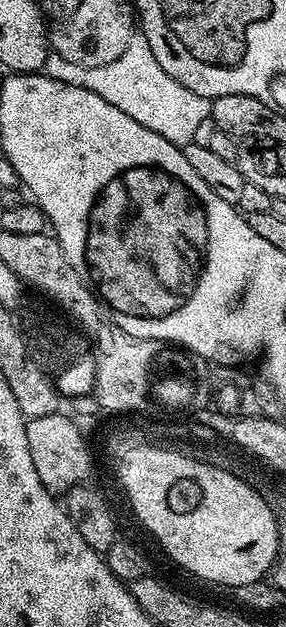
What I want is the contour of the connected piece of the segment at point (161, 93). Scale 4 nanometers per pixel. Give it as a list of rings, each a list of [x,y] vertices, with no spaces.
[[[141,33],[131,36],[124,53],[116,61],[108,61],[108,65],[81,67],[59,55],[47,54],[44,74],[68,85],[80,85],[96,93],[96,97],[104,97],[108,105],[116,105],[120,113],[128,113],[144,129],[152,129],[152,133],[160,133],[160,137],[179,145],[193,143],[197,126],[210,117],[211,100],[192,93],[192,89],[184,89],[180,81],[168,77],[160,69],[160,61],[152,57],[152,49],[148,49],[148,41]]]

